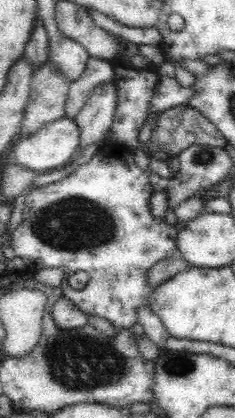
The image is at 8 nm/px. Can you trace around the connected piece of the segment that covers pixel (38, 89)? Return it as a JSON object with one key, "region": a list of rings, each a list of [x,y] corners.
{"region":[[[50,61],[34,67],[21,135],[32,135],[47,123],[64,117],[69,81]]]}

